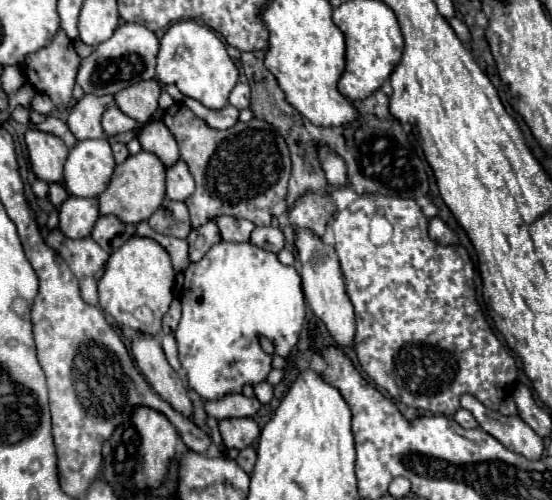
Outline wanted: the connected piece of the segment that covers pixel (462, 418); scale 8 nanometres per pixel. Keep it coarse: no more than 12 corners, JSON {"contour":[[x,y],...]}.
{"contour":[[464,408],[454,414],[462,428],[476,428],[478,426],[468,410]]}

